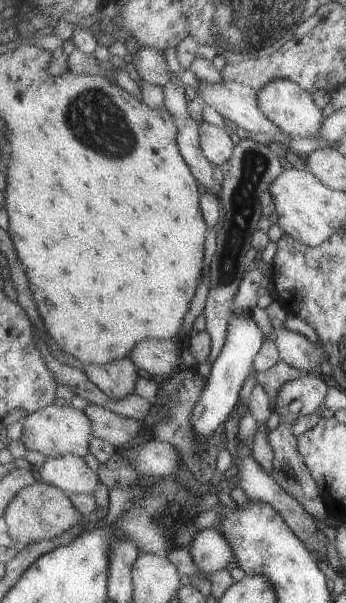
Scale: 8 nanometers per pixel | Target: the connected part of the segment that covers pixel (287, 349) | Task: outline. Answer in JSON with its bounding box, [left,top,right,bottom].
[277,329,324,373]

